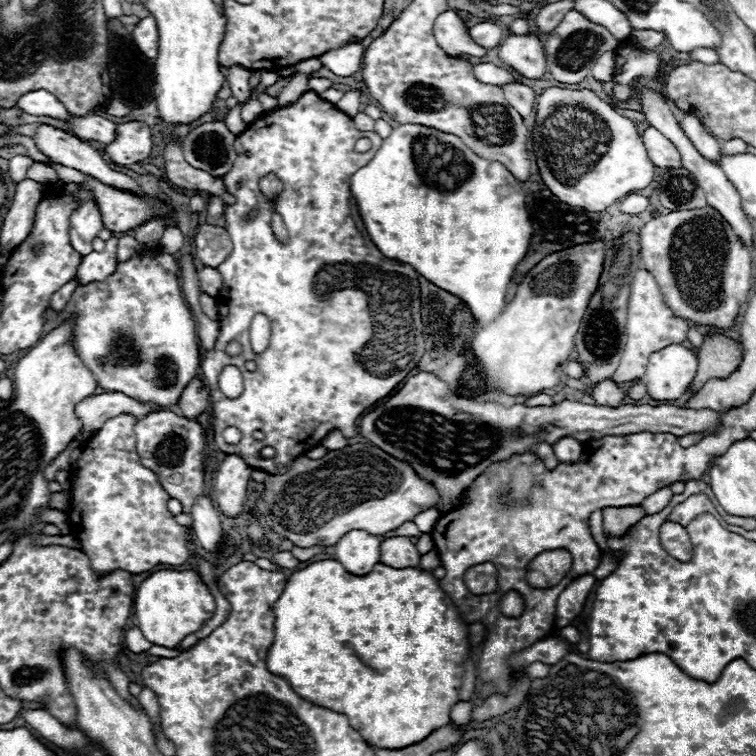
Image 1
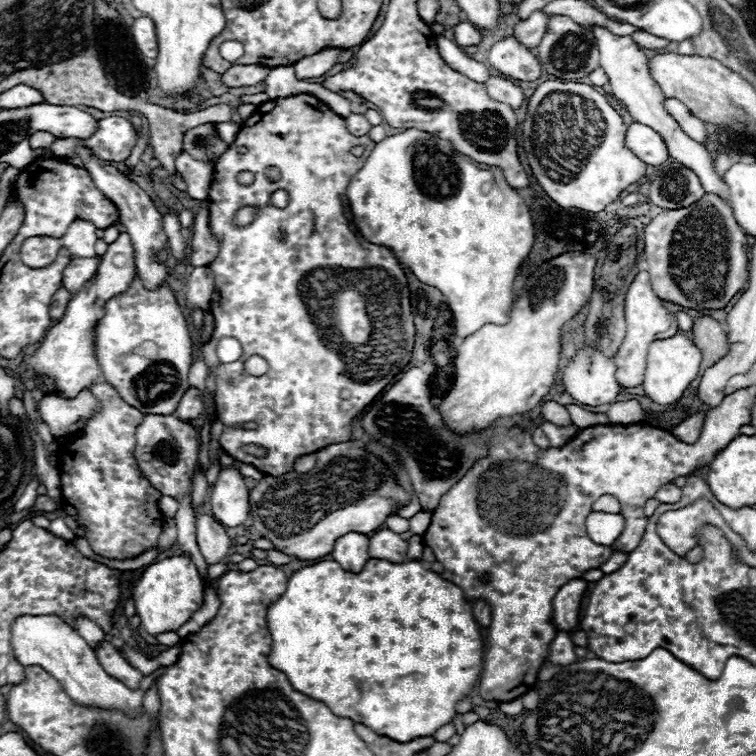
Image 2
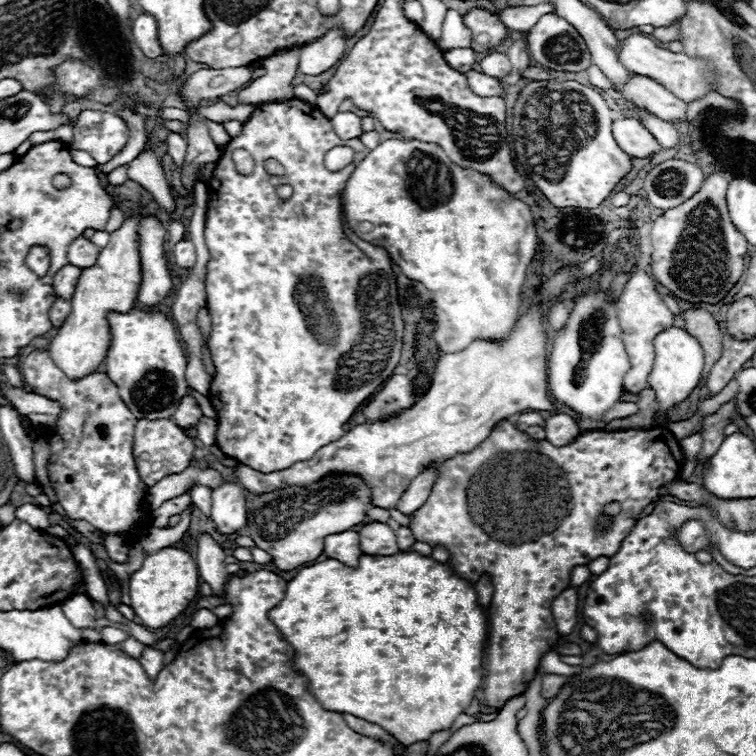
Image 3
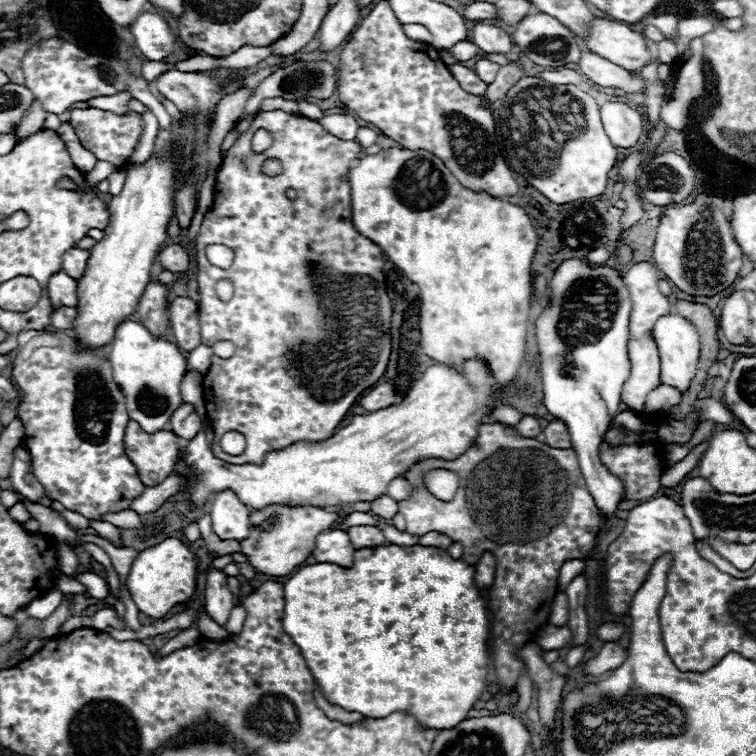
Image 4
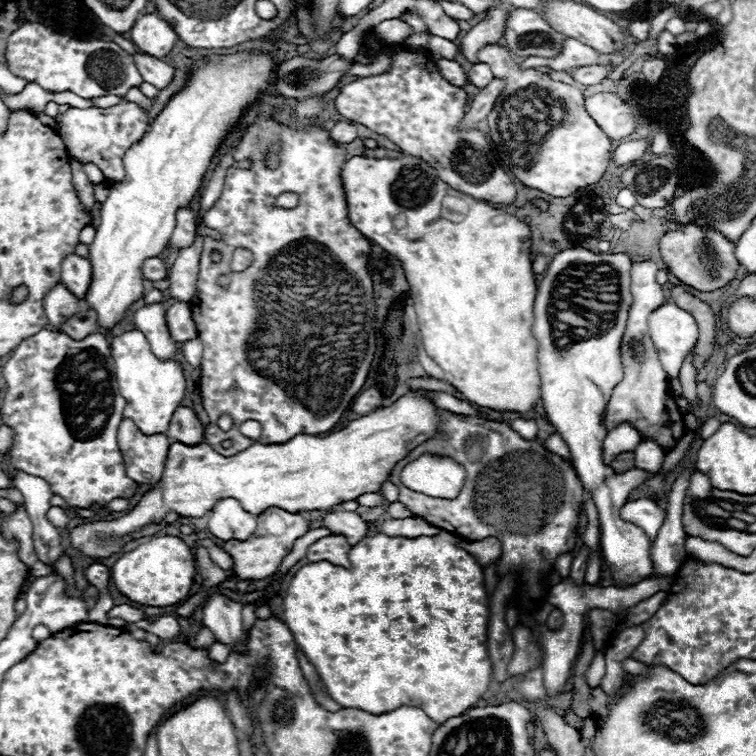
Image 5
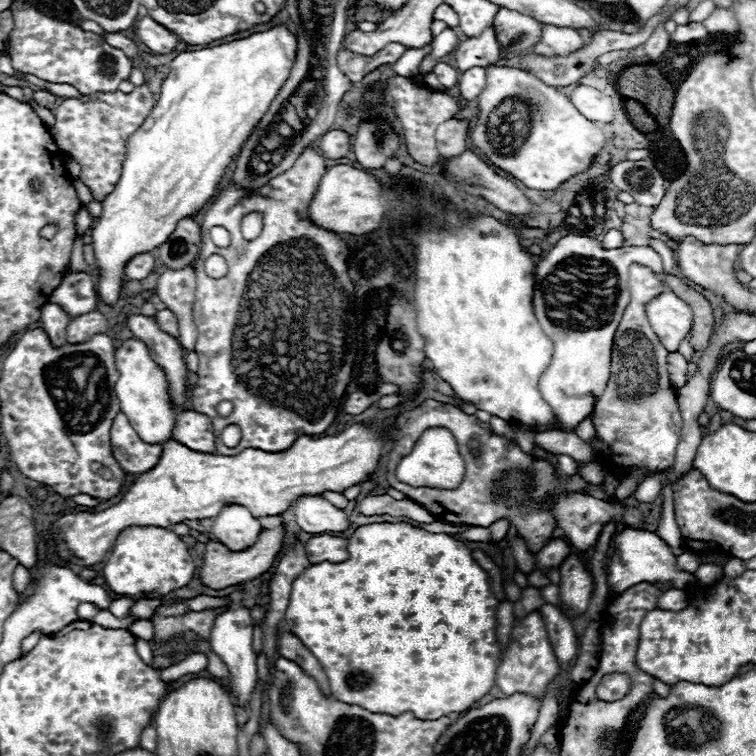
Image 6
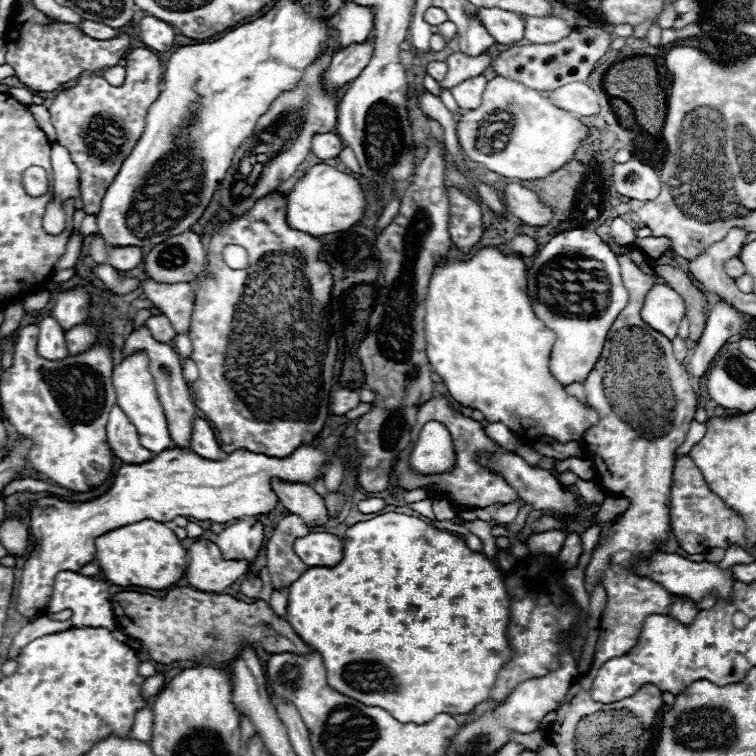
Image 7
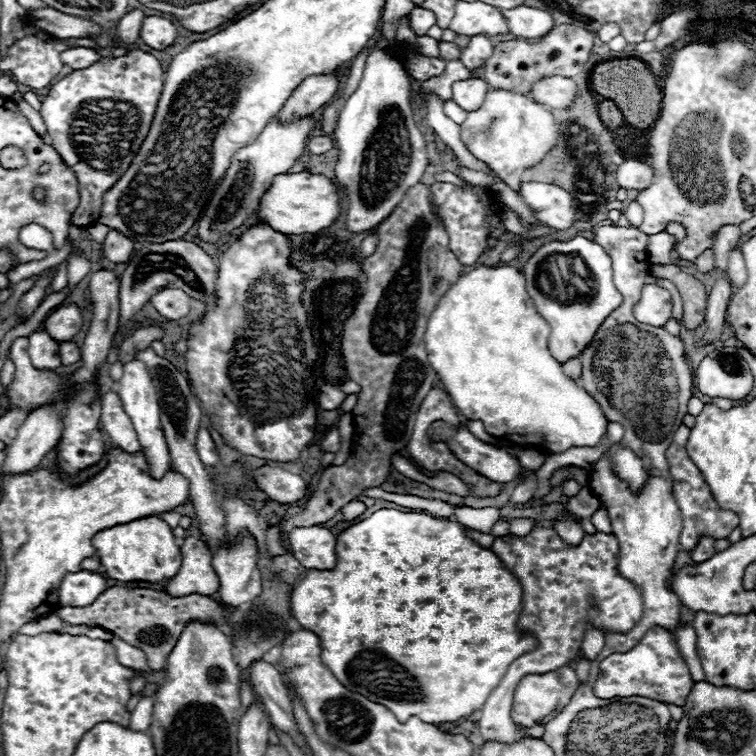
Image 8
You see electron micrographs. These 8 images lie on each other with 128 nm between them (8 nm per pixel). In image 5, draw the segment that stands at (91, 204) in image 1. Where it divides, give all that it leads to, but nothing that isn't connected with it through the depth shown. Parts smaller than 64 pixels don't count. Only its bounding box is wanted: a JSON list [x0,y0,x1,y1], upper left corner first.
[62,254,92,298]

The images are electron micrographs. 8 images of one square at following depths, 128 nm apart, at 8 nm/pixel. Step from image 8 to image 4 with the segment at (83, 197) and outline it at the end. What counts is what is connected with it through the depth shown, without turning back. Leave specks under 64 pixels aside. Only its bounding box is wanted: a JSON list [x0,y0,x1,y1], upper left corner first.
[70,108,142,168]

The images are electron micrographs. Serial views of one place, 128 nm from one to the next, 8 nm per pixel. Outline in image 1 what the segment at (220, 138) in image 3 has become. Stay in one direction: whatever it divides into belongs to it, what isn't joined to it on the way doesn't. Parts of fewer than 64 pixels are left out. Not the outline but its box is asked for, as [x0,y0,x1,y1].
[226,104,247,134]

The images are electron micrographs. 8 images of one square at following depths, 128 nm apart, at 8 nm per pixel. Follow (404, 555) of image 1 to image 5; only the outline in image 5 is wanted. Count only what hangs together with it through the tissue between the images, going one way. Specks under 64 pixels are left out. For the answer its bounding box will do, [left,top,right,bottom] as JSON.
[324,510,370,546]

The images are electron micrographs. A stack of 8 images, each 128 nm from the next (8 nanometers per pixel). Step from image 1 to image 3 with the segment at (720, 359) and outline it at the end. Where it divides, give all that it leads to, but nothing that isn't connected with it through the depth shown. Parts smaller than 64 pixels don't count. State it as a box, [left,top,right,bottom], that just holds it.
[682,310,722,372]

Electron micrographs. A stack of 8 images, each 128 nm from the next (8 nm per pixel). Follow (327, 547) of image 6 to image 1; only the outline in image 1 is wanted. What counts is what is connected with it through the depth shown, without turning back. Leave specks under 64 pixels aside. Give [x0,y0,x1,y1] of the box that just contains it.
[334,530,380,576]

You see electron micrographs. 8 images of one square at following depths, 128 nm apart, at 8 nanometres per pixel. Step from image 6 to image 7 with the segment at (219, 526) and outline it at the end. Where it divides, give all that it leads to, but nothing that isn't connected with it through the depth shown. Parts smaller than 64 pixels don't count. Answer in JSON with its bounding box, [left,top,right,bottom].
[216,520,264,562]

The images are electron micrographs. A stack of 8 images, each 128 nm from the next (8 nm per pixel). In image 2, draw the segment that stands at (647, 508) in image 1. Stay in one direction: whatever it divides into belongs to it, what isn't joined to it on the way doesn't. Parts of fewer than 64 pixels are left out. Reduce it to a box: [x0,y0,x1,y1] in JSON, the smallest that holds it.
[656,484,682,504]

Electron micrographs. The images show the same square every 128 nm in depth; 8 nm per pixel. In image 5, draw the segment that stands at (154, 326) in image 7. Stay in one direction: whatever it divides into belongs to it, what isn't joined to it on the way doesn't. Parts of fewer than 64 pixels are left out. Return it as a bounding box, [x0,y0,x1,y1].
[166,302,198,342]

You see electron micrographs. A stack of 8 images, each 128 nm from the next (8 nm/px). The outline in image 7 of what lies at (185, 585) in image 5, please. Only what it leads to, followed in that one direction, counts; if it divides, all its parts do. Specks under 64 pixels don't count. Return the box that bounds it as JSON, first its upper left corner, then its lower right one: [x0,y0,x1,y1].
[96,520,188,590]

